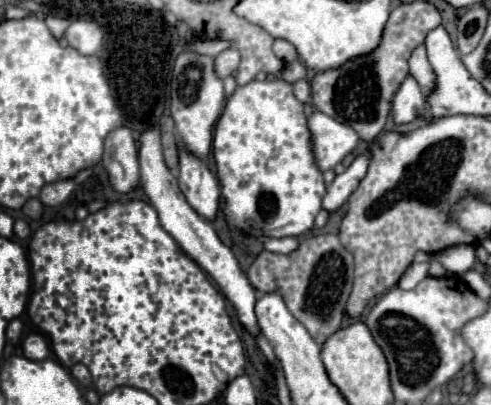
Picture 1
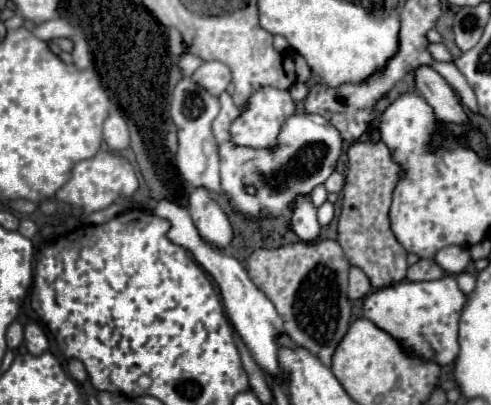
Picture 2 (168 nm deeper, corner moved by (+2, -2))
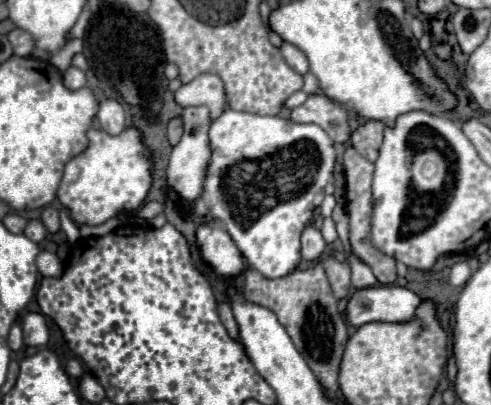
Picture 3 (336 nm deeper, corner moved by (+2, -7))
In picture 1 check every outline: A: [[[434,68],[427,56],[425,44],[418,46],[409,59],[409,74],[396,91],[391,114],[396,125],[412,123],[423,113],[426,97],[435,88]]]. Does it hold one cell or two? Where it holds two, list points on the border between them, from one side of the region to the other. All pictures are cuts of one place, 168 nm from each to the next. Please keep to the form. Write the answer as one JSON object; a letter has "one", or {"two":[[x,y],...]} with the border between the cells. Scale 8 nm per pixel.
{"A":{"two":[[408,74],[417,82],[421,92],[426,96]]}}

